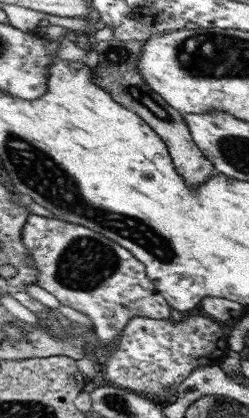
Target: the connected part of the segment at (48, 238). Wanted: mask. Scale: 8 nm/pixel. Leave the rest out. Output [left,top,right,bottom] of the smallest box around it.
[20,213,170,348]

